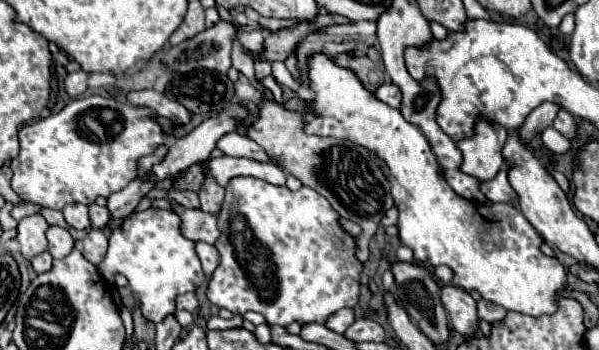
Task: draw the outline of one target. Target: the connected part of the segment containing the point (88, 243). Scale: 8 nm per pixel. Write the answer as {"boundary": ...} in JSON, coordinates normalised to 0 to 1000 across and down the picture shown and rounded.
{"boundary":[[[145,666],[145,677],[139,683],[139,734],[145,746],[152,746],[155,757],[162,757],[179,717],[179,671],[175,666]]]}

